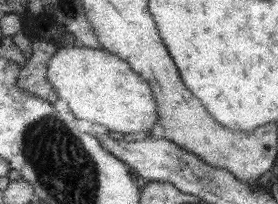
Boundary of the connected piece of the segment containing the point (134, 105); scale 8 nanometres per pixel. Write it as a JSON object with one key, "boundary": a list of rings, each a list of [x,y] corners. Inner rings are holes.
{"boundary":[[[64,46],[49,61],[49,82],[65,99],[77,119],[88,120],[91,124],[104,125],[111,132],[132,133],[144,138],[157,121],[157,106],[149,83],[116,55],[90,47]]]}

